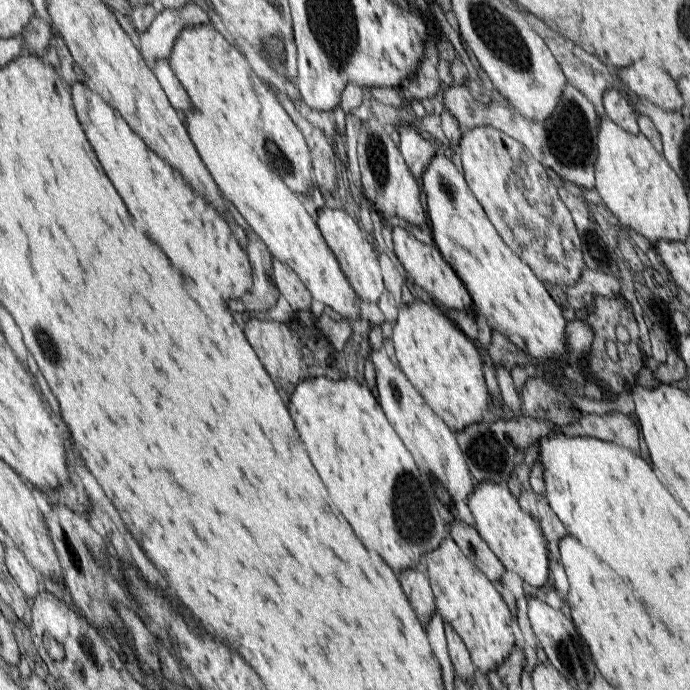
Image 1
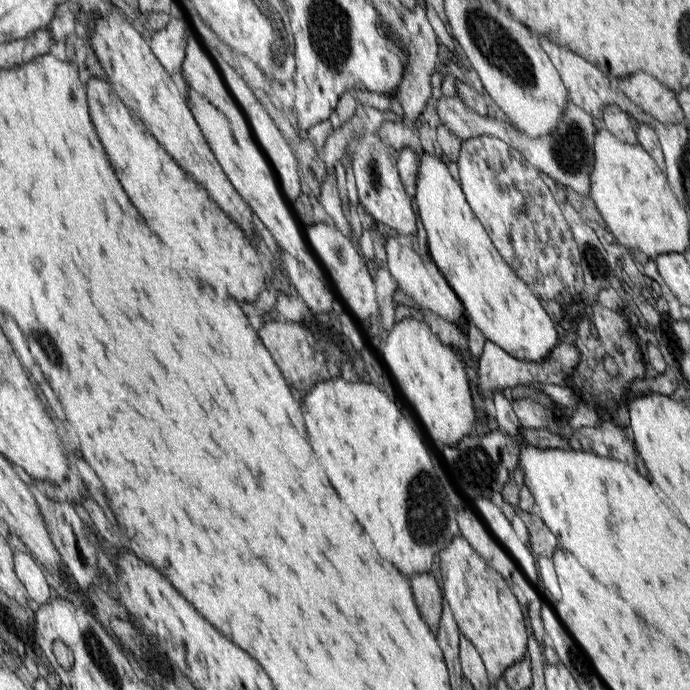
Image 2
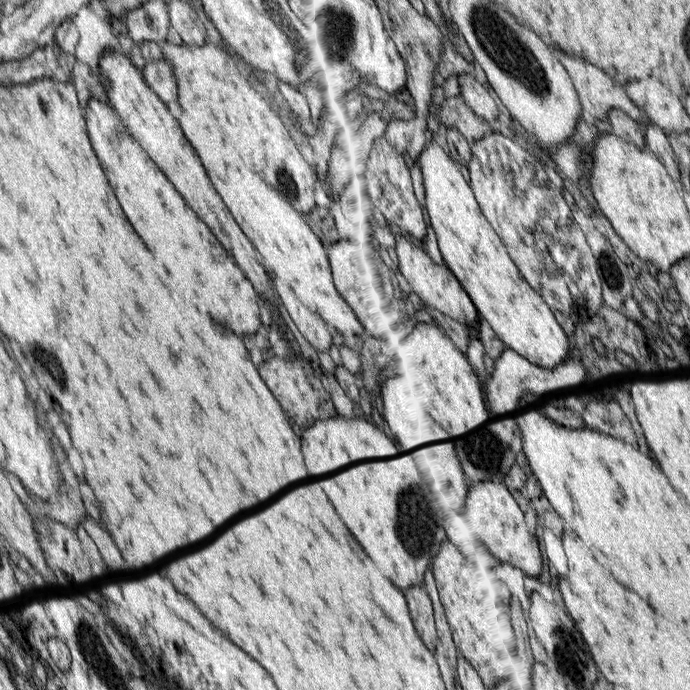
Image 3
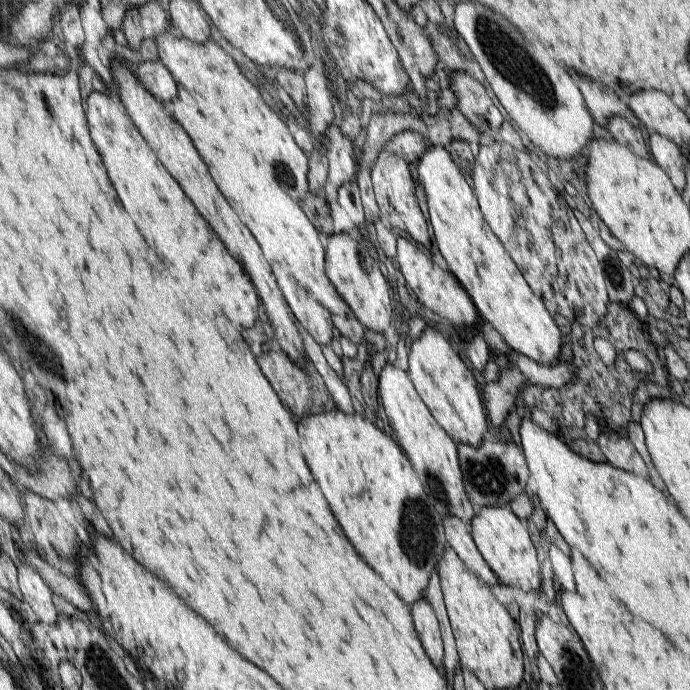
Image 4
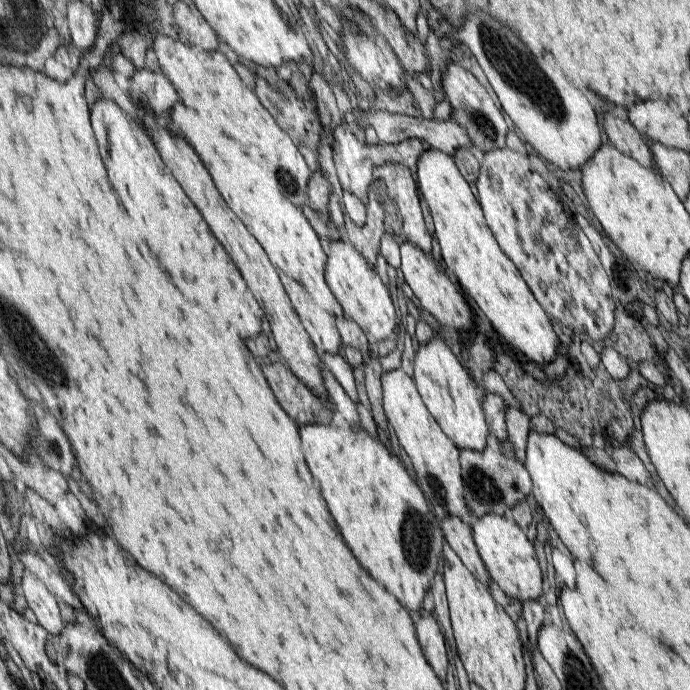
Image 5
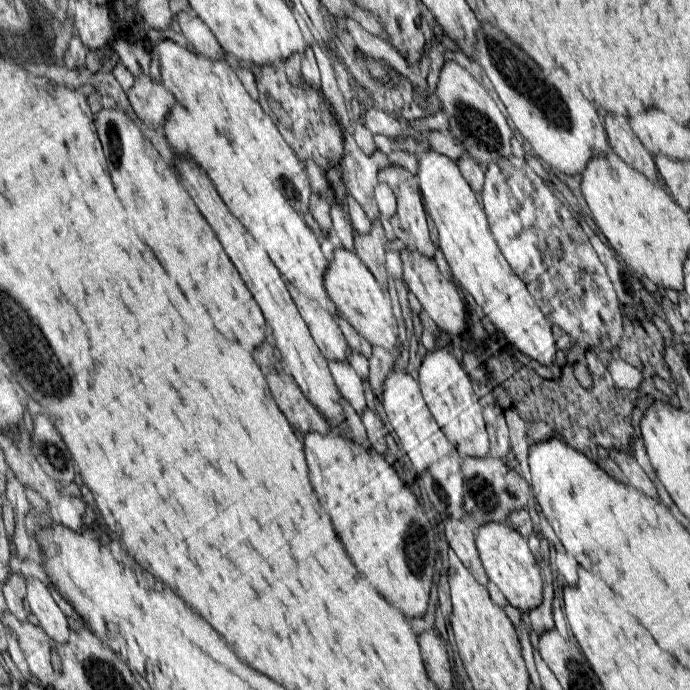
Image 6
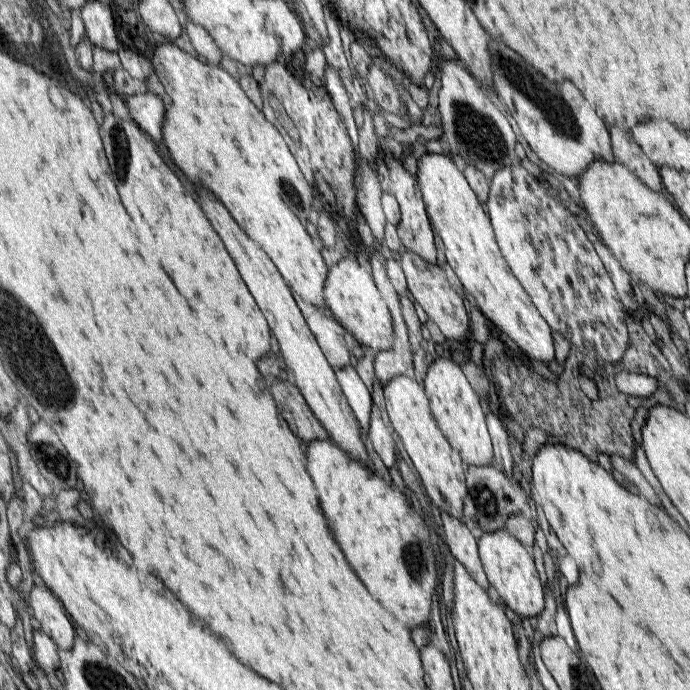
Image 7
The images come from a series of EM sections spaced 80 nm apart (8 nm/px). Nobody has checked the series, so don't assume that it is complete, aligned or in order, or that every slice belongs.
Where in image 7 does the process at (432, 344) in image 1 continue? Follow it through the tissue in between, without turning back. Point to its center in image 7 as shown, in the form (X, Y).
(458, 414)

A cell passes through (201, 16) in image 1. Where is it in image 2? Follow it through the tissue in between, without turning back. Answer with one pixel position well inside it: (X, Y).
(170, 45)

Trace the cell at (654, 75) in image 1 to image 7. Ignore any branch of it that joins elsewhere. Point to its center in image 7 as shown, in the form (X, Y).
(665, 146)

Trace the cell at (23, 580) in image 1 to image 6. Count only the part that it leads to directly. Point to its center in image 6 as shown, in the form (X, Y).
(41, 601)

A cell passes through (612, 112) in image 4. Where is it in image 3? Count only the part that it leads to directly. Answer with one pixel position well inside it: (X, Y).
(597, 95)

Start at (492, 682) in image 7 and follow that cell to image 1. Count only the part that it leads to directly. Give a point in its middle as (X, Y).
(469, 602)

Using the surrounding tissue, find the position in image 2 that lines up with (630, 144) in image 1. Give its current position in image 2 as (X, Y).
(625, 147)

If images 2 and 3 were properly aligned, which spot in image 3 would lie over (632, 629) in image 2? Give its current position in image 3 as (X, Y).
(636, 608)

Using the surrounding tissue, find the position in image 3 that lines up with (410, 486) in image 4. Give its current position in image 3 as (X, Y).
(409, 483)

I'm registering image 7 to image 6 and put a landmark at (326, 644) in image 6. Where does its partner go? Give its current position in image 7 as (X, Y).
(326, 644)

